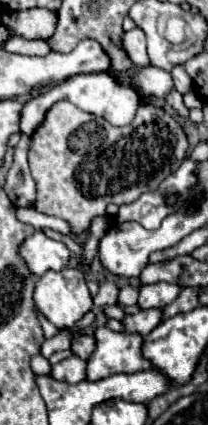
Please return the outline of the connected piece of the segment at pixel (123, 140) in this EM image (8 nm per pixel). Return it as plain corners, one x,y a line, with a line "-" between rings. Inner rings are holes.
60,100
48,110
32,140
42,142
42,148
30,148
28,152
38,190
34,208
66,220
74,236
88,232
90,220
106,214
110,202
118,206
130,204
140,194
156,190
182,164
188,150
184,128
172,114
154,104
142,104
132,124
118,128
110,126
104,118
76,108
68,100

